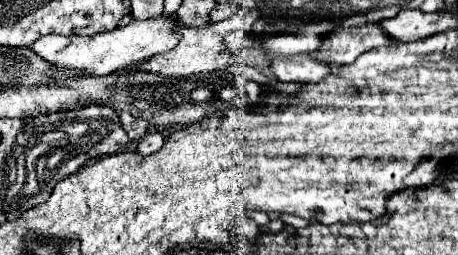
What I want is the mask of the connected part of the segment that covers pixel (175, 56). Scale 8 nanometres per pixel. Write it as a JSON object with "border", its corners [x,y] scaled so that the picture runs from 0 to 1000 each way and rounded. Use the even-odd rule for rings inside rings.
{"border":[[[498,71],[478,90],[461,90],[452,98],[452,114],[421,114],[421,106],[400,106],[391,114],[395,129],[395,161],[386,169],[382,192],[347,216],[347,224],[330,224],[325,239],[317,239],[308,255],[312,278],[325,286],[352,286],[352,294],[373,294],[373,302],[408,302],[408,294],[426,294],[426,286],[461,286],[461,278],[483,278],[496,271],[513,247],[522,247],[517,208],[504,208],[491,184],[491,137],[507,118],[507,71]]]}

